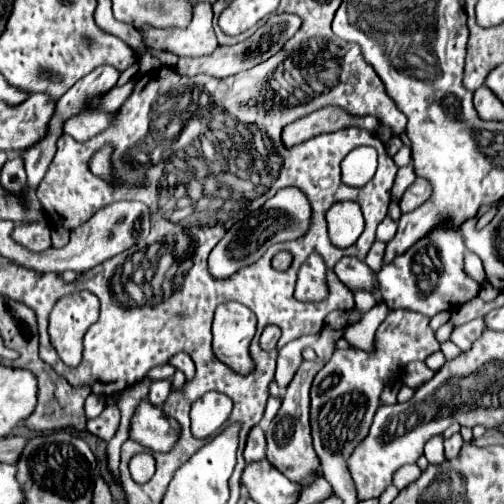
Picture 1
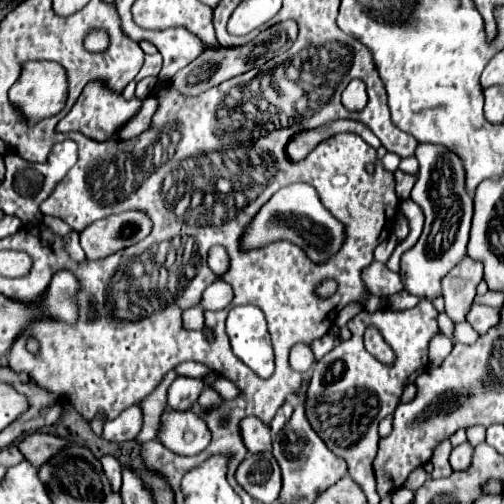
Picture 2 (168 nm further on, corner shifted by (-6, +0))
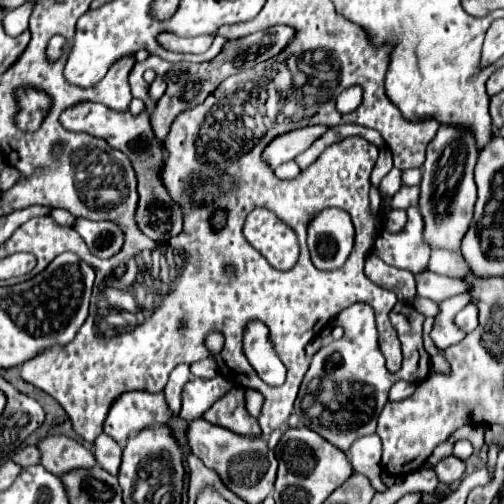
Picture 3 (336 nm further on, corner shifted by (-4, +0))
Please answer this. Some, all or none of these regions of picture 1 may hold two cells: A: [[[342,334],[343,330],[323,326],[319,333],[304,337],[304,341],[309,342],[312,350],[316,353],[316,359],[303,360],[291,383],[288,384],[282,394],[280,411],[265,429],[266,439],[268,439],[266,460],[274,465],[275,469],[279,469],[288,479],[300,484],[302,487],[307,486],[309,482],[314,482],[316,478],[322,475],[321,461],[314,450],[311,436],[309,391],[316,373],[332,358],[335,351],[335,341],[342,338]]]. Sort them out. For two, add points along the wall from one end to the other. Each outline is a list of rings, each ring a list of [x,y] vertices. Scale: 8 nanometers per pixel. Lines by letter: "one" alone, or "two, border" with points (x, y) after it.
A: one

